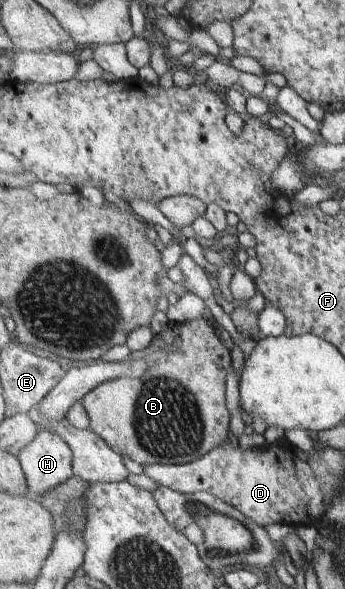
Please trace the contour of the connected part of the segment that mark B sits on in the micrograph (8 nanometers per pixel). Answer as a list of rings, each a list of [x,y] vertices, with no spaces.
[[[205,319],[185,323],[168,322],[165,329],[155,335],[148,349],[133,352],[131,358],[147,359],[153,365],[139,379],[119,377],[99,385],[82,401],[89,415],[90,429],[113,451],[123,458],[131,457],[139,465],[149,467],[155,464],[185,464],[197,461],[215,447],[231,442],[229,421],[232,414],[227,405],[231,353],[221,343],[214,324],[209,325]]]

